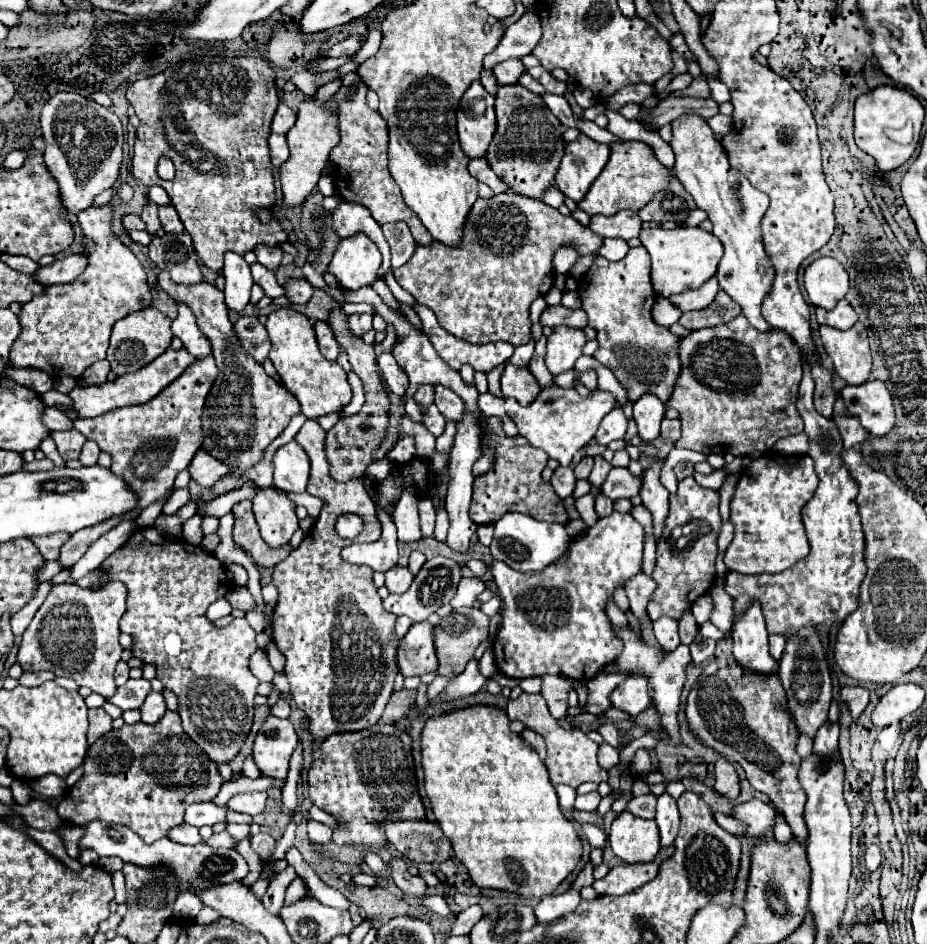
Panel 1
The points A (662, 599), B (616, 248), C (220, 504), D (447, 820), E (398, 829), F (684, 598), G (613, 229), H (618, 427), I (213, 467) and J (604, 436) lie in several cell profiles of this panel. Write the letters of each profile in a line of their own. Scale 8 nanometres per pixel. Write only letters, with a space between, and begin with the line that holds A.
A F
B
C
D
E
G
H J
I

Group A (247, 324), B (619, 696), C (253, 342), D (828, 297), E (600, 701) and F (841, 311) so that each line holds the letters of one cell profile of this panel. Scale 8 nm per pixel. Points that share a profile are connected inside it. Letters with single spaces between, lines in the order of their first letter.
A C
B
D
E
F

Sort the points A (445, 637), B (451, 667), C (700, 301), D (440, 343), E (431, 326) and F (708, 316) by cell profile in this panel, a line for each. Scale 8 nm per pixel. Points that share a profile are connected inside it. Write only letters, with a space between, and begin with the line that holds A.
A B
C
D E
F

